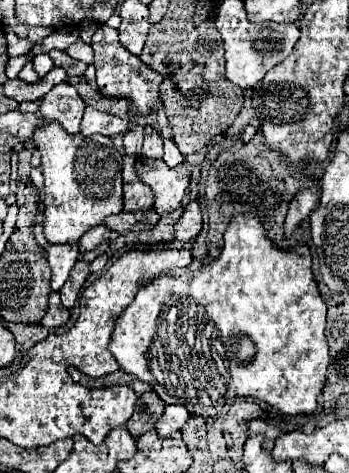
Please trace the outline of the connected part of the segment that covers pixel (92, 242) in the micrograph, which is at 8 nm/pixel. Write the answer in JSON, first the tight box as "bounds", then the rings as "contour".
{"bounds":[79,224,113,252],"contour":[[[105,224],[95,226],[95,228],[91,228],[91,230],[87,230],[87,232],[83,234],[83,238],[79,240],[79,250],[81,250],[81,252],[93,250],[93,248],[97,248],[99,244],[107,242],[107,240],[111,238],[111,234],[113,234],[113,232],[111,232],[109,228],[105,228]]]}

